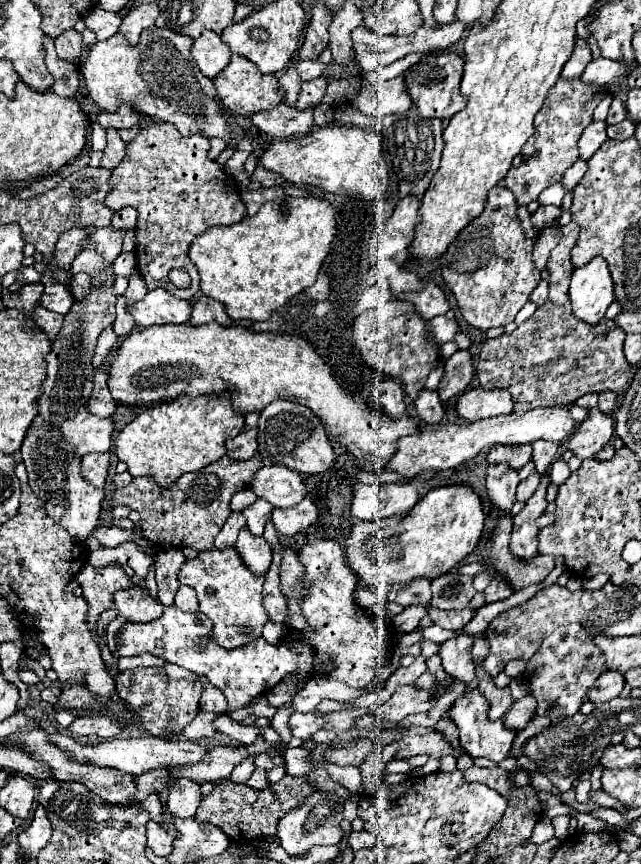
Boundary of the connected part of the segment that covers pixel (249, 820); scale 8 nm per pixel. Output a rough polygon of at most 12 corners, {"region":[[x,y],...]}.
{"region":[[307,777],[263,791],[223,779],[195,819],[237,845],[275,837],[277,821],[305,799]]}

